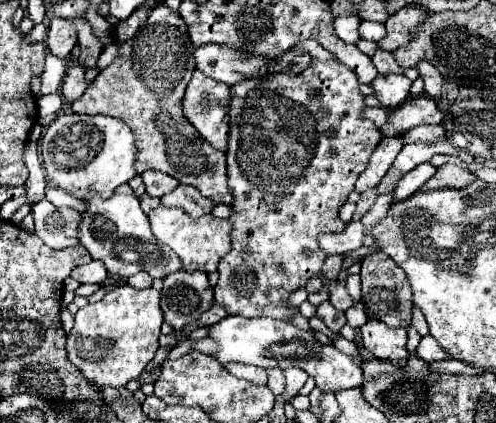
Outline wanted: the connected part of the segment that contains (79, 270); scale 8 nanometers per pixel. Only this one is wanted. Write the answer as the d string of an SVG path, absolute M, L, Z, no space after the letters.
M91 261L91 263L75 267L71 277L77 279L79 283L97 283L97 285L101 285L107 279L107 269L101 261Z

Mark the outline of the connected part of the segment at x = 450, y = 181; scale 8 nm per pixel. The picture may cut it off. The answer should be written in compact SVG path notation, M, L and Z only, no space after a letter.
M445 163L437 169L437 173L421 187L421 189L441 189L441 187L467 187L475 181L473 173L459 167L459 165L453 165L453 163Z

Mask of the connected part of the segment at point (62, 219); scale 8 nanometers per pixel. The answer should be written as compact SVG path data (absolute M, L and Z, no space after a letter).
M47 199L33 205L31 209L35 219L35 233L55 249L75 247L77 241L77 223L81 215L71 207L53 207Z

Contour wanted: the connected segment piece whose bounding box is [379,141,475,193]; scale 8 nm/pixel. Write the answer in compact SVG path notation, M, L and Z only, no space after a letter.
M413 141L413 143L405 143L403 149L401 149L401 153L397 155L393 167L387 171L383 183L379 185L379 193L387 193L387 191L393 187L395 179L397 179L401 173L407 173L407 171L415 169L417 165L429 161L429 159L431 159L433 155L437 155L437 153L456 156L466 163L472 163L475 160L467 151L453 147L449 141L437 141L437 143Z

